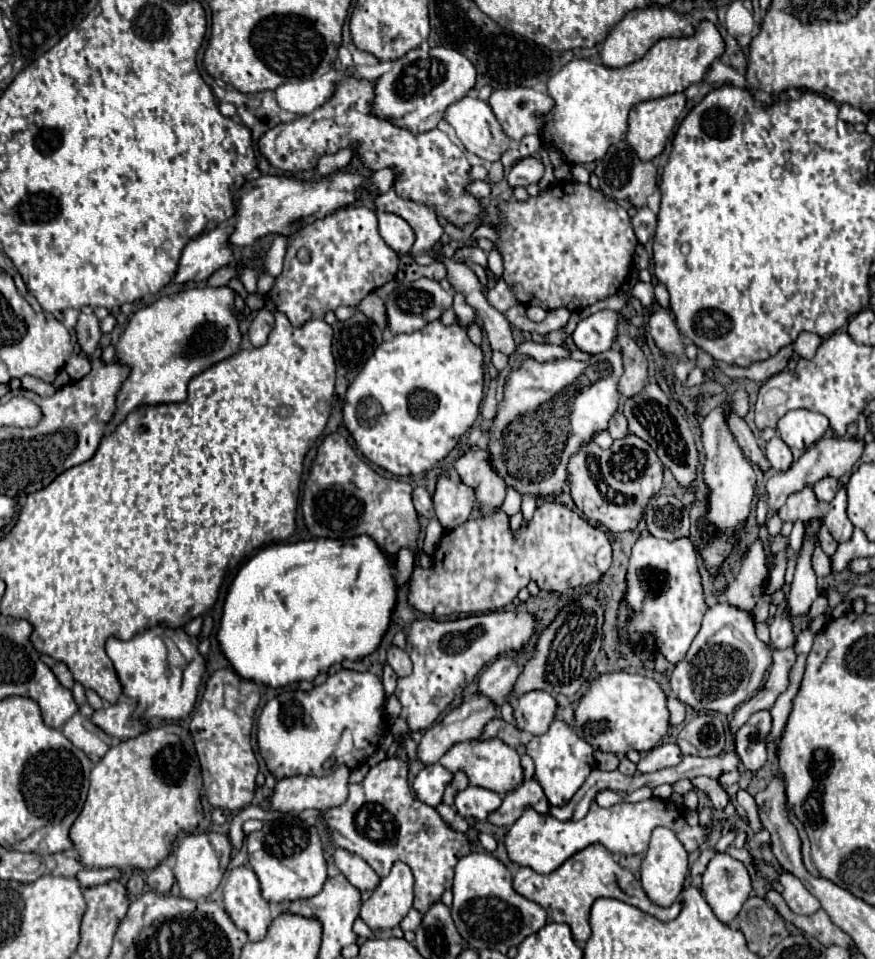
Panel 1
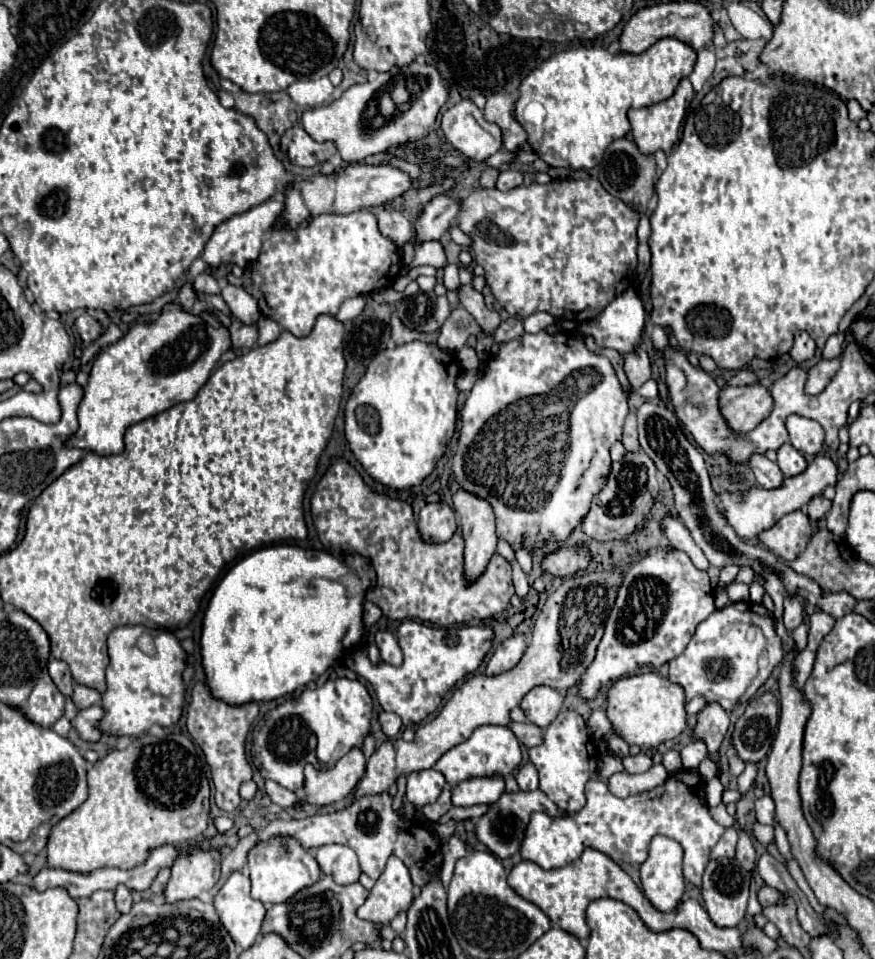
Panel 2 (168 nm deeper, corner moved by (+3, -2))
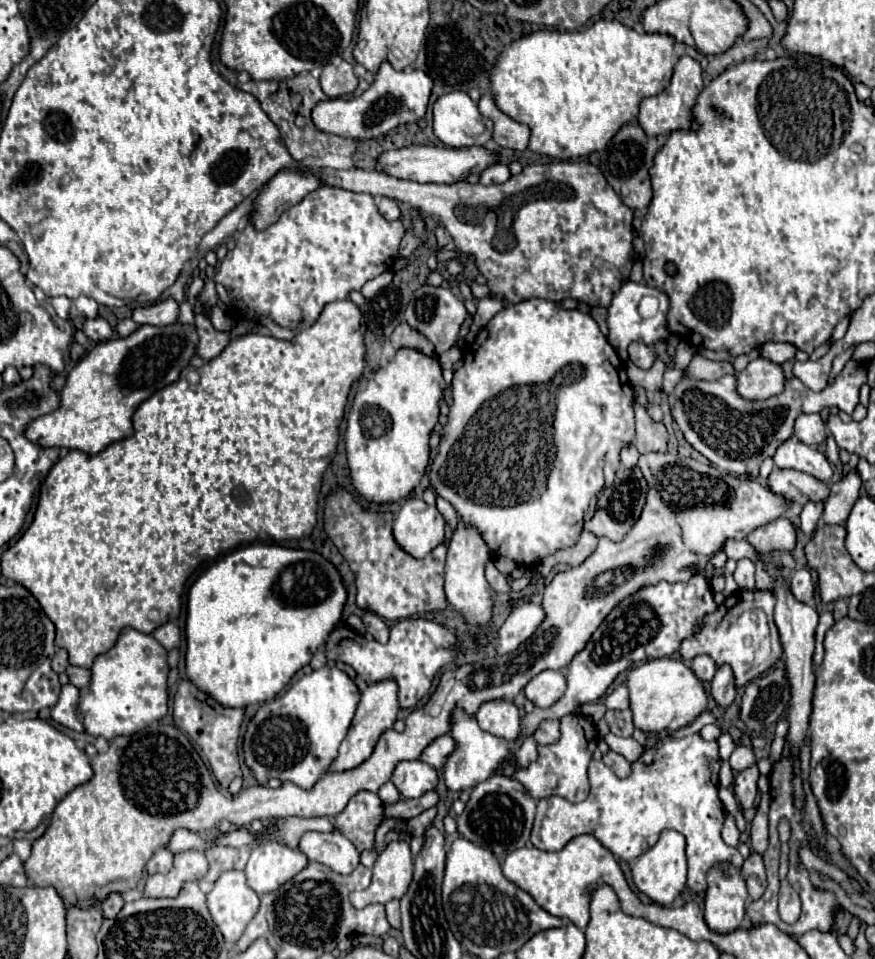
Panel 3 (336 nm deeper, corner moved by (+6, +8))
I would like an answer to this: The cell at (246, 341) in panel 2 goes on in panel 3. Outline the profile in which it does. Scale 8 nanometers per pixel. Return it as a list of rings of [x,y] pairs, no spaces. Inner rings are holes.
[[[196,314],[196,324],[194,326],[196,326],[196,334],[198,334],[196,354],[204,362],[216,358],[226,348],[226,344],[230,342],[230,334],[214,330],[212,322],[204,314]]]

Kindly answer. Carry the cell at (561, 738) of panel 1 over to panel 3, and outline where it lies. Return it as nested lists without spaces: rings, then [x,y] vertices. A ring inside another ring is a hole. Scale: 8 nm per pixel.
[[[568,714],[560,720],[560,740],[550,746],[540,746],[540,756],[536,762],[512,774],[534,800],[562,796],[570,802],[582,802],[588,798],[590,784],[588,784],[588,764],[592,760],[592,752],[596,748],[596,732],[594,724],[582,714]]]

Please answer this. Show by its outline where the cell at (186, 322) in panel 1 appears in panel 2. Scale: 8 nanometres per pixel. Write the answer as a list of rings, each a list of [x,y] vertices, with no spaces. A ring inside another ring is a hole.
[[[169,302],[159,314],[131,324],[121,340],[95,358],[77,412],[79,430],[67,444],[103,456],[119,454],[123,434],[131,424],[195,398],[219,358],[231,350],[229,328],[221,320],[217,322],[219,326],[211,326],[203,320],[203,314],[185,312],[179,302]]]

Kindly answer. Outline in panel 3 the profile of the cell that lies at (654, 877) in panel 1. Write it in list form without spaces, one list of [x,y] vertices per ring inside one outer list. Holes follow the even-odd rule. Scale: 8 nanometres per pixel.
[[[664,830],[658,838],[658,842],[646,850],[642,856],[636,858],[634,866],[632,866],[632,880],[634,886],[648,896],[652,902],[660,904],[660,906],[670,906],[686,888],[686,838],[676,832],[676,830]]]

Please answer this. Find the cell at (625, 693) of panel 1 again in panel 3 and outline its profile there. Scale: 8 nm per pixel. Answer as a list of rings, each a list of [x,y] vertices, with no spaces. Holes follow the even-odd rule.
[[[680,658],[648,660],[630,670],[628,682],[630,708],[634,712],[636,728],[644,732],[672,732],[692,724],[708,706],[708,692],[694,670]]]

